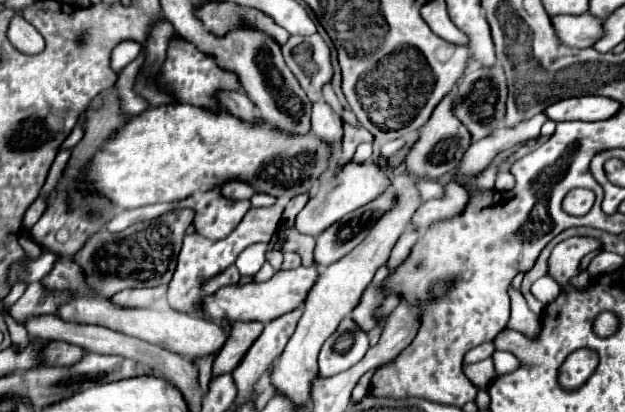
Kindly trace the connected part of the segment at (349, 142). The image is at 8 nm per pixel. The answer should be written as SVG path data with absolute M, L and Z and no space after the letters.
M345 123L343 129L342 154L338 161L340 168L342 168L348 160L352 159L353 152L356 151L360 143L373 141L372 134L366 129L361 129L361 127L355 127Z

